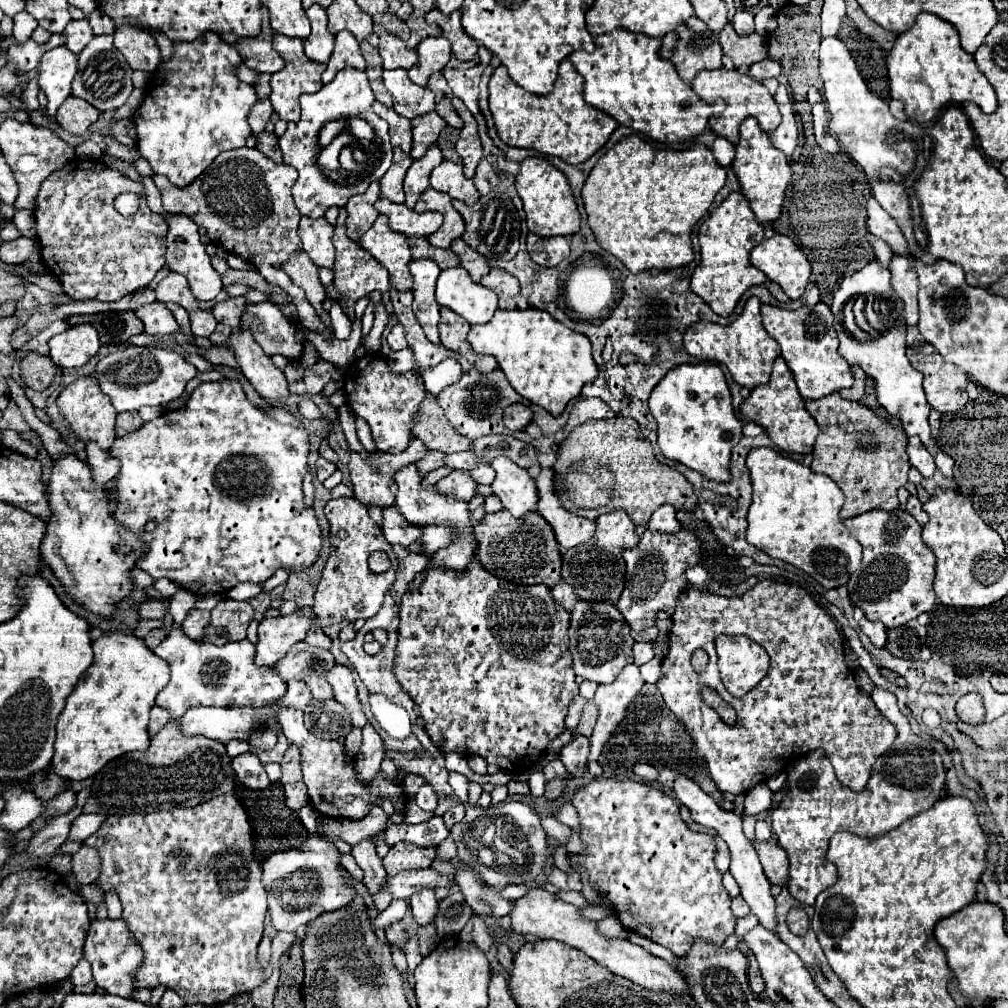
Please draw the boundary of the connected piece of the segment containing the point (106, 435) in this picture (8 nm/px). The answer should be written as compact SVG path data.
M81 377L73 383L69 383L63 389L63 395L57 397L57 407L65 421L71 425L75 435L83 443L97 443L101 449L109 449L113 439L115 439L115 407L111 405L111 399L101 393L99 383L93 377Z

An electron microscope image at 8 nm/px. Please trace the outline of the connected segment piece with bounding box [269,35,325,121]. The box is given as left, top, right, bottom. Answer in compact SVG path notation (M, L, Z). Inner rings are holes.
M275 35L273 37L273 49L281 53L285 61L285 69L277 71L271 75L271 105L273 111L283 119L283 121L299 121L301 117L301 107L299 107L299 95L303 93L315 93L323 87L321 83L321 73L325 71L323 63L311 61L303 53L303 41L299 37L287 37L287 35Z

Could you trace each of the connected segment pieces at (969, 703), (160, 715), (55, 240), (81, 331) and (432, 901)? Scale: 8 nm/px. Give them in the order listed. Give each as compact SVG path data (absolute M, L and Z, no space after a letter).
M967 693L963 695L959 701L957 701L957 715L961 721L965 723L983 723L983 715L985 715L985 709L983 709L983 699L981 695L977 693Z
M155 705L155 707L151 709L151 719L149 719L149 727L147 727L147 729L149 729L149 735L153 737L167 721L169 721L169 713L167 713L165 709L161 709L161 707Z
M81 161L65 165L51 173L39 187L35 197L35 231L41 245L41 261L47 273L51 273L71 299L99 299L117 301L141 287L147 287L155 273L165 265L165 235L167 223L161 215L153 213L145 201L141 201L137 213L125 217L115 209L115 199L121 193L137 193L143 197L143 187L131 179L121 177L101 161Z
M75 325L49 341L49 355L55 365L73 369L85 365L91 357L95 357L99 347L99 333L95 333L93 325Z
M421 889L415 897L409 899L411 909L413 909L413 919L419 925L427 925L435 919L437 915L437 899L433 889Z

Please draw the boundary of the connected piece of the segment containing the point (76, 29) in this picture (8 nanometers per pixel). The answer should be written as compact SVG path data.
M73 19L67 23L67 29L65 29L65 35L67 35L67 41L65 45L73 51L73 53L79 53L87 47L87 43L95 37L93 35L93 29L89 25L89 19Z

